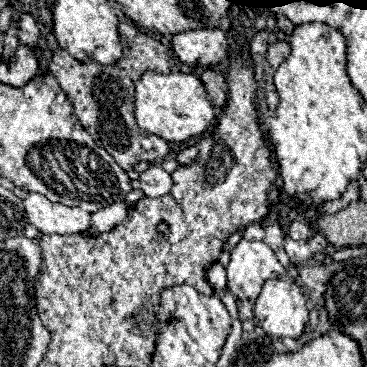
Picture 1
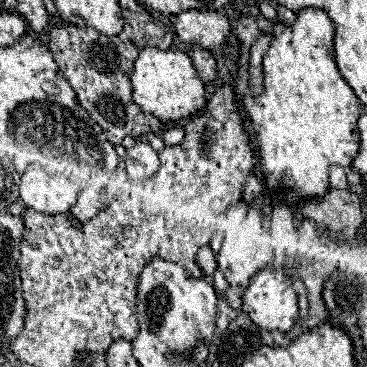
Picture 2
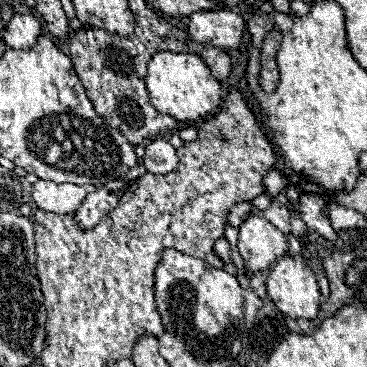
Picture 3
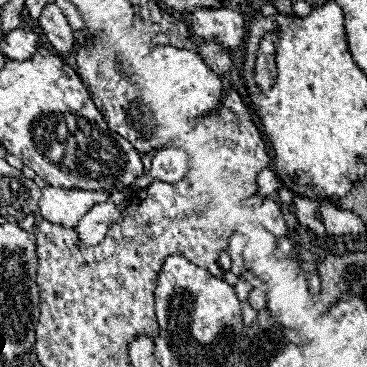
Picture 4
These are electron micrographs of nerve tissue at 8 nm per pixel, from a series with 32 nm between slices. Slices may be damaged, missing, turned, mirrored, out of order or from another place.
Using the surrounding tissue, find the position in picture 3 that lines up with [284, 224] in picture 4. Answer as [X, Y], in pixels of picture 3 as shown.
[291, 224]

